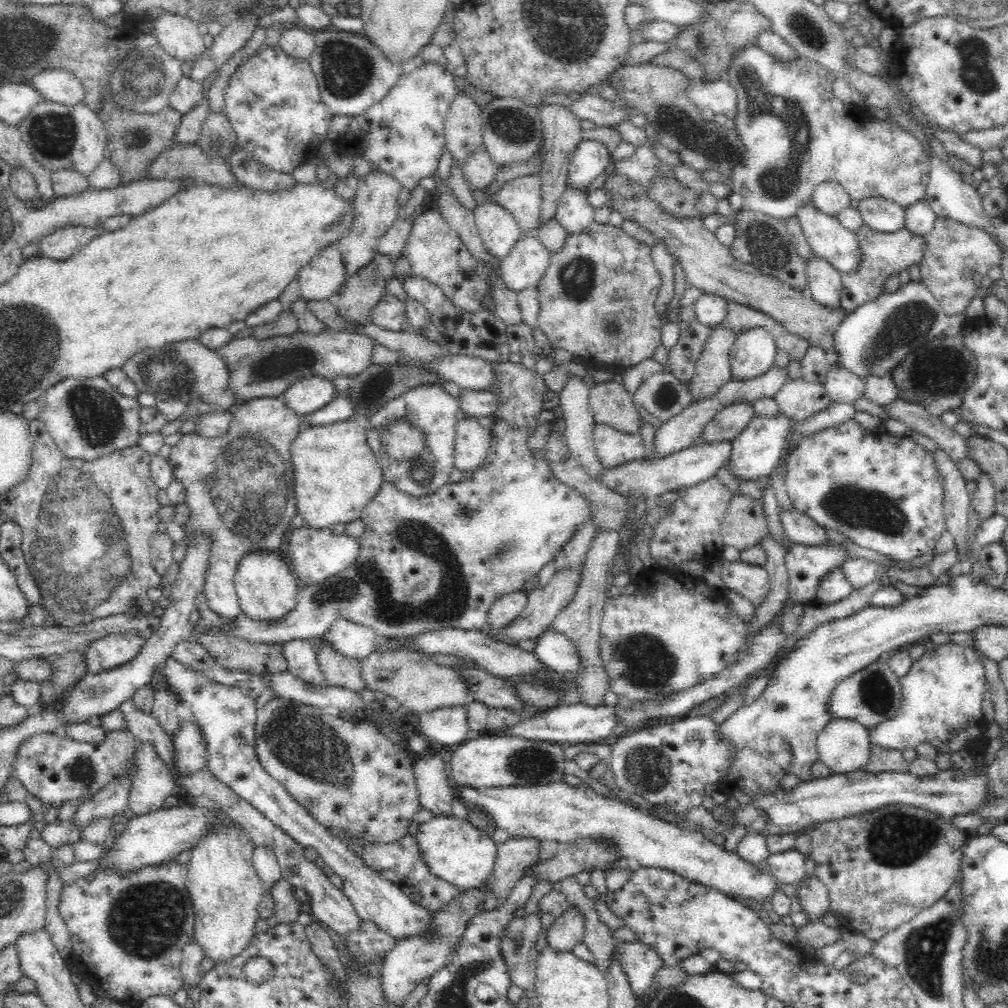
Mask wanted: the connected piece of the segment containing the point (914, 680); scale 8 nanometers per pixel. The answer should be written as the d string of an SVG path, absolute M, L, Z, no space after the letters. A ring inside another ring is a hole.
M950 641L936 645L934 652L926 651L920 660L912 664L910 672L899 679L902 689L899 711L890 721L869 730L871 743L900 752L905 748L915 749L920 743L930 743L938 752L949 754L967 750L974 742L986 744L988 739L983 732L985 719L982 713L982 700L986 694L987 680L981 659L970 644L961 646Z

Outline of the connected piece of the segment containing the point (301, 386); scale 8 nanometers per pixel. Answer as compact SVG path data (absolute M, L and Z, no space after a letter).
M311 376L294 382L282 396L286 399L286 406L298 414L307 415L324 408L338 394L332 379Z

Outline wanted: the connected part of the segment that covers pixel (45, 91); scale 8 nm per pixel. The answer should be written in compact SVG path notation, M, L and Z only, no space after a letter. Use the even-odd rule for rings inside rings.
M48 68L38 72L29 82L41 94L44 101L74 107L84 100L82 81L68 70Z

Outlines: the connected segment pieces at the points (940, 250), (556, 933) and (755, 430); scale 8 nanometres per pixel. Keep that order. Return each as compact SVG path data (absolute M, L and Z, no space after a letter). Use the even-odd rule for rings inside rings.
M942 217L936 218L925 240L927 248L919 264L921 283L936 297L946 315L960 315L970 299L975 297L982 278L1002 263L1002 248L986 229Z
M578 905L569 906L559 917L548 920L546 929L548 945L558 951L572 951L575 944L583 942L584 915Z
M784 414L778 416L754 417L748 426L732 440L731 457L723 466L723 470L733 475L735 482L739 480L758 480L762 476L774 475L779 466L782 450L786 438L790 436L794 422Z

